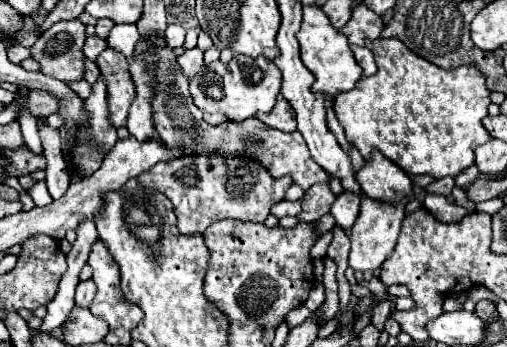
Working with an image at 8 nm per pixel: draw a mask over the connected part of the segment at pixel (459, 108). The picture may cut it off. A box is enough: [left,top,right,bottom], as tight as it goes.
[334,38,490,178]

